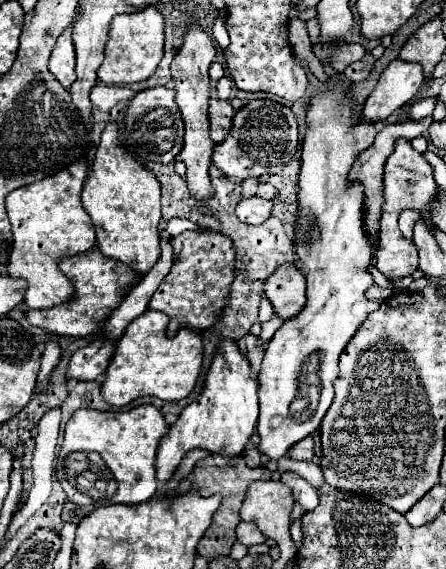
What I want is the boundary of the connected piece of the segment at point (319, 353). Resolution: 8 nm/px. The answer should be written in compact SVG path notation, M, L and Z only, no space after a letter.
M341 83L331 85L323 91L323 95L315 97L307 111L309 131L303 143L301 157L301 173L299 173L299 219L295 225L295 245L297 255L305 267L307 277L307 305L303 311L285 321L265 349L265 357L261 363L261 371L257 375L259 381L259 451L269 459L281 459L291 445L309 437L321 425L323 415L327 413L333 401L333 381L339 375L339 355L365 321L365 317L381 307L381 301L369 301L365 297L365 289L373 285L373 277L365 271L365 267L373 259L373 243L365 235L363 229L363 185L349 183L347 173L355 161L355 157L373 143L381 123L363 123L353 121L351 109L353 101L347 97L347 87Z

